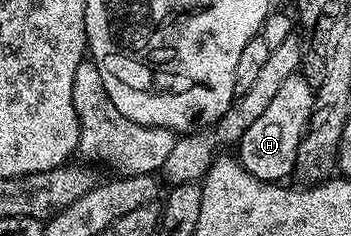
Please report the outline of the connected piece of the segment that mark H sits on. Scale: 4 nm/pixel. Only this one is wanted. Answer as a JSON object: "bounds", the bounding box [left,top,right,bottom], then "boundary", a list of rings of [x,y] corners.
{"bounds":[235,74,314,182],"boundary":[[[300,74],[287,78],[287,82],[279,86],[267,110],[263,110],[262,116],[248,128],[247,134],[243,134],[235,146],[235,158],[243,170],[247,170],[247,174],[266,182],[285,182],[288,176],[294,175],[299,142],[313,113],[314,91],[314,85]]]}

